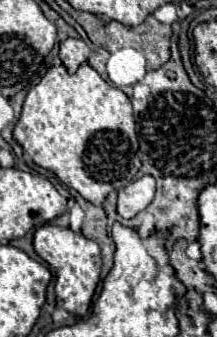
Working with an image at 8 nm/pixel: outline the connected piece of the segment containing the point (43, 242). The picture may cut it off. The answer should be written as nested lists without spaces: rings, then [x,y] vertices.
[[[42,225],[34,233],[34,249],[56,275],[56,305],[72,315],[86,315],[102,273],[102,253],[96,241],[74,233],[70,227]]]

